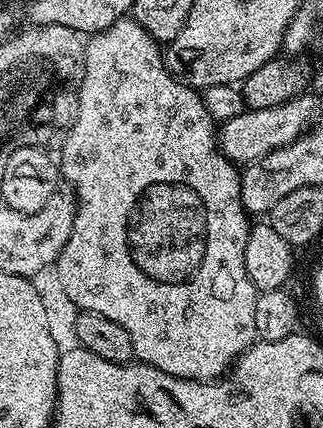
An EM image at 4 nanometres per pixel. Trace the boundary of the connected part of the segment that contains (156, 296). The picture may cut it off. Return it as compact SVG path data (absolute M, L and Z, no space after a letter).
M130 16L122 17L117 23L113 23L109 27L105 27L100 33L94 34L86 42L83 50L83 62L81 65L81 76L78 78L77 86L79 85L79 110L75 113L75 121L70 122L69 128L66 130L67 138L63 141L63 154L58 154L57 164L61 170L61 177L64 182L67 181L72 185L75 198L75 218L73 219L73 229L69 235L69 241L65 243L65 247L61 251L61 255L53 266L53 273L59 276L59 285L63 288L63 293L76 305L76 310L85 313L96 313L104 316L105 319L111 319L115 323L119 323L121 327L129 333L129 338L132 340L134 356L138 358L142 364L152 365L157 367L157 371L165 371L169 375L177 375L181 379L193 379L194 381L213 381L216 377L223 376L228 369L234 365L236 359L246 351L249 346L255 344L257 340L255 328L257 301L259 293L255 288L255 284L249 279L249 271L245 271L245 243L249 239L249 231L251 230L252 222L249 220L249 214L243 208L243 200L241 199L241 173L235 162L228 159L224 155L223 150L219 148L217 140L217 123L209 115L209 111L203 102L203 94L200 90L195 89L192 85L187 85L179 80L168 71L167 62L165 60L164 50L161 48L160 42L153 39L153 35L149 35L149 31L145 31L145 27L141 27L141 23L137 23Z

